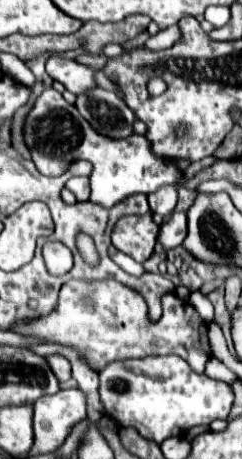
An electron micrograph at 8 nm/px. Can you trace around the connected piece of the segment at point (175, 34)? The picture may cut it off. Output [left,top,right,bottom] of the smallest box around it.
[145,25,181,51]

